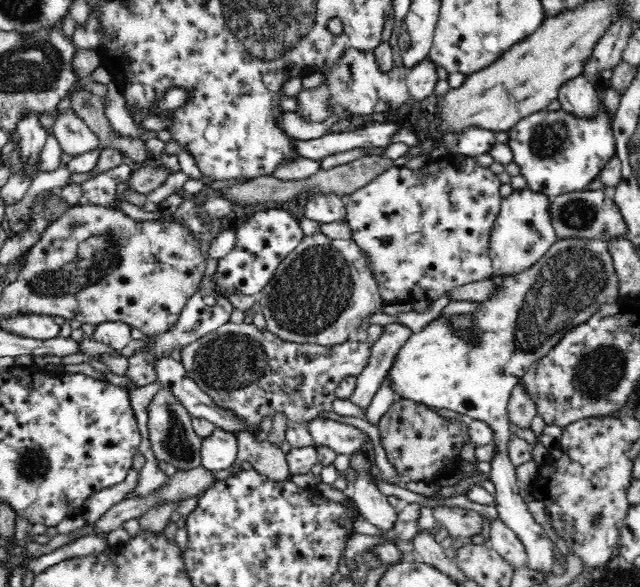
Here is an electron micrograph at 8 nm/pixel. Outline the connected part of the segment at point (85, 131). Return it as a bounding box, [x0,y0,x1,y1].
[53,103,100,158]

